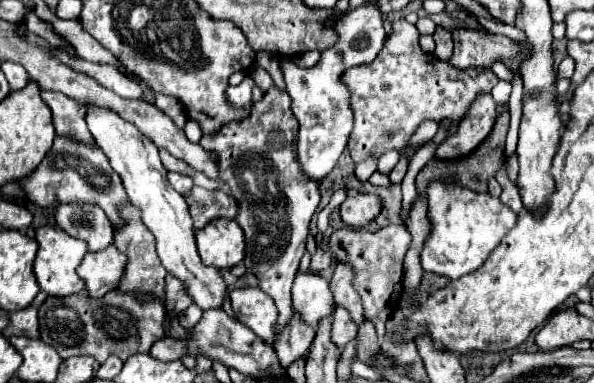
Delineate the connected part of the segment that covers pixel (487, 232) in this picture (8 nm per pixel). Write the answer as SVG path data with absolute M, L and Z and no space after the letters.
M452 180L432 182L428 186L428 218L432 222L432 230L420 254L422 268L452 280L478 270L518 222L518 214L504 206L500 198L494 198L488 192L470 192L452 184Z

